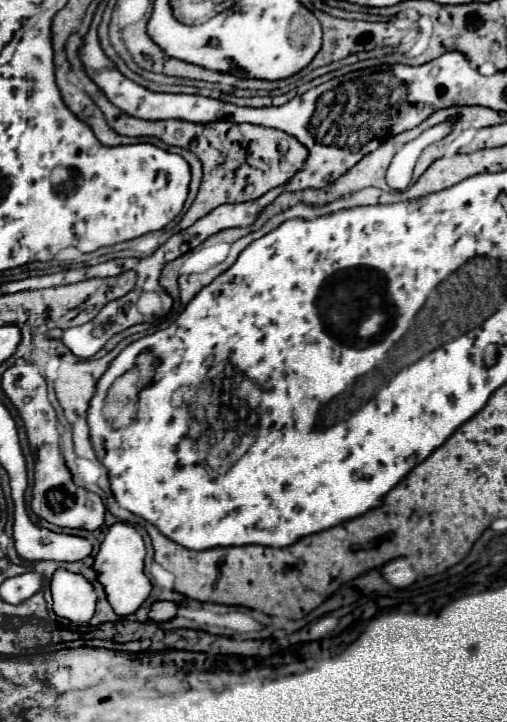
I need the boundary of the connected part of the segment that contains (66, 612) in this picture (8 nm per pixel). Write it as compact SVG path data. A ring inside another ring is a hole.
M57 570L51 580L51 594L53 594L55 614L75 624L85 624L85 612L95 612L94 589L79 574Z

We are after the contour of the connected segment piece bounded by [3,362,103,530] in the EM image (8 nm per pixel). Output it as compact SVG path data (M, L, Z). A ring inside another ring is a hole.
M17 362L15 366L7 368L3 374L3 390L7 398L15 404L15 408L19 410L25 422L31 448L37 448L31 510L39 518L63 528L97 530L103 524L103 502L95 492L87 492L85 488L75 486L71 472L65 466L65 460L59 448L59 432L55 428L57 424L55 410L47 400L47 384L45 384L45 378L39 374L39 368L27 362Z

